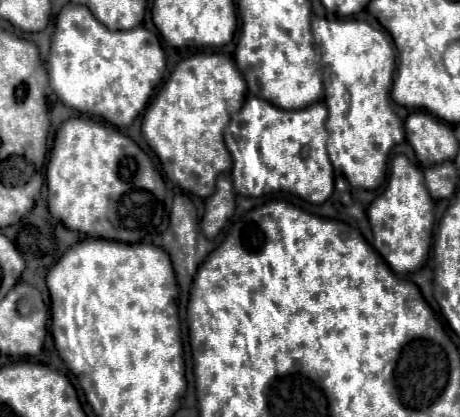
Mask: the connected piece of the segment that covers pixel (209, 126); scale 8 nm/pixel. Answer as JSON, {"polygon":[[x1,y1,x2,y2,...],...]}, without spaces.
{"polygon":[[193,54,181,60,149,104,141,134,149,148,159,156,165,176,189,194,207,198,215,190,217,174,231,168,231,154,225,148,223,130,245,100,245,80,233,60,225,54]]}

